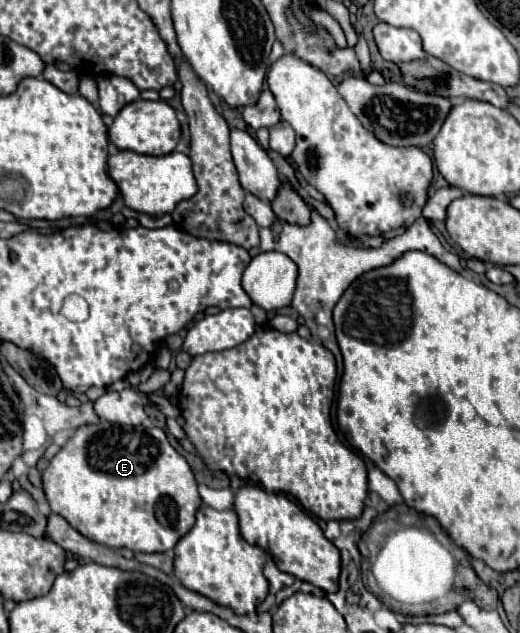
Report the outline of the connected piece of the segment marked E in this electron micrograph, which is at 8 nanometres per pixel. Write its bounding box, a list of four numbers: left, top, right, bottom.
[41,421,201,553]

